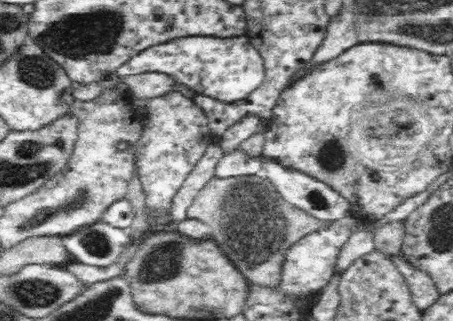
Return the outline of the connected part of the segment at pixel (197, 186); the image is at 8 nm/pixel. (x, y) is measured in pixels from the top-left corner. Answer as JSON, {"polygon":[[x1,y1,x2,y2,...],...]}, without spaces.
{"polygon":[[213,141,206,153,198,160,189,177,177,190,177,196,173,198,172,215,175,223,186,220,186,209,192,204,196,194,206,186,206,182,214,176,214,170,218,161,225,154,222,148]]}

